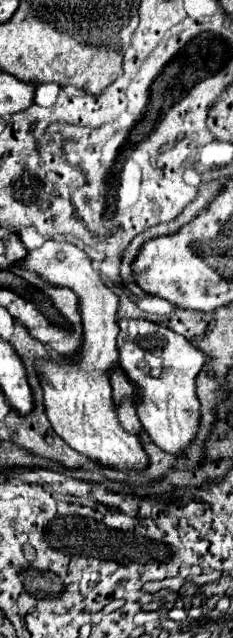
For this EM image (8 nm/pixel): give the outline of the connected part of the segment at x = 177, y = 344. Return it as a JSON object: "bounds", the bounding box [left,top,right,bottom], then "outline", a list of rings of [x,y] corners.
{"bounds":[118,319,210,457],"outline":[[[120,319],[118,325],[118,363],[138,387],[136,413],[144,425],[144,431],[162,451],[184,457],[184,449],[192,443],[200,429],[196,377],[210,357],[166,325],[158,325],[148,319]]]}

